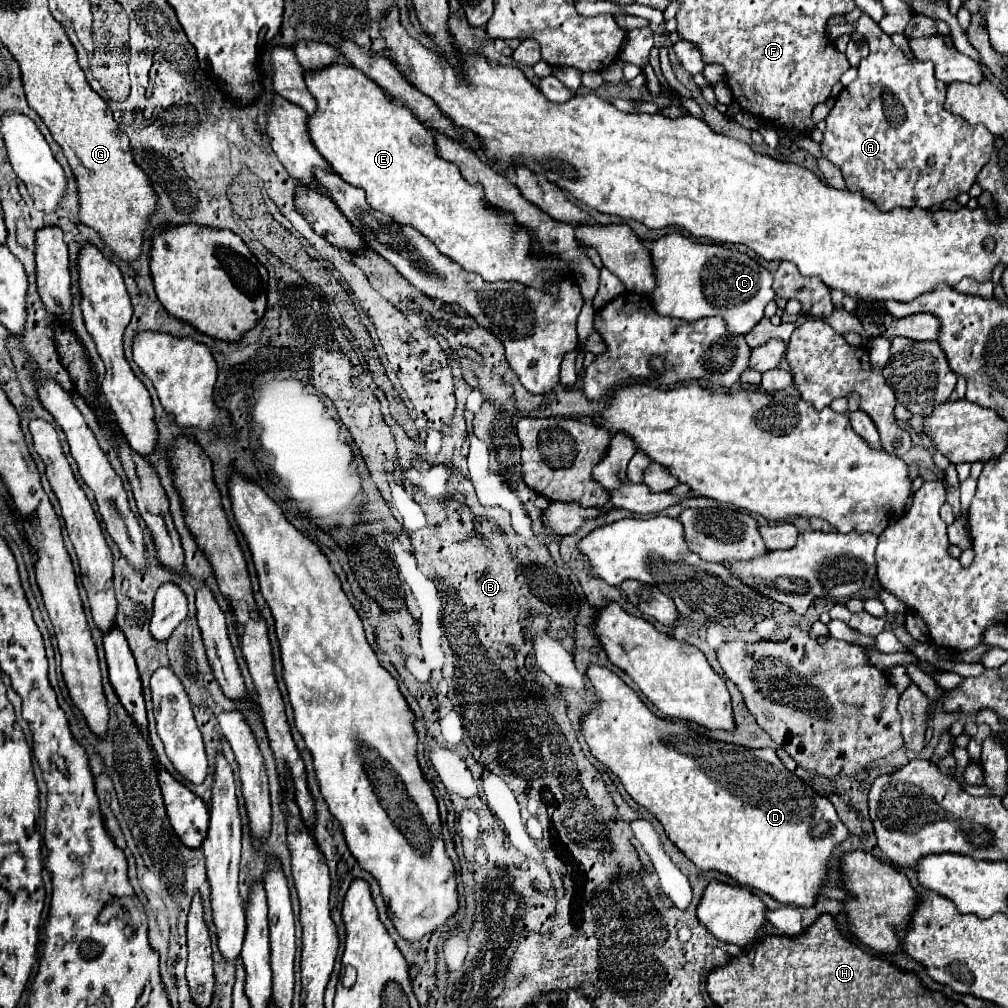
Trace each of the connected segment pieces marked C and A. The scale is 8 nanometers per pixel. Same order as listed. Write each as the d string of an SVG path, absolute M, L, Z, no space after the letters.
M672 232L672 234L666 234L666 236L650 242L648 252L652 258L654 280L656 280L656 286L650 294L650 304L660 316L682 318L682 320L722 316L728 332L748 334L762 320L766 304L774 298L772 274L764 266L760 266L754 258L750 258L748 254L742 254L738 250L730 250L722 244L698 242L698 240L692 240L680 232Z
M862 14L862 16L858 18L856 26L858 26L856 32L862 32L862 34L868 38L868 42L870 42L870 56L864 58L864 60L860 60L858 78L856 78L848 88L844 88L844 90L840 92L840 96L836 98L836 106L832 108L830 116L826 118L826 124L828 124L828 126L826 126L826 132L824 132L824 142L820 144L822 154L842 170L848 190L852 190L852 192L856 192L856 190L862 192L864 198L868 198L870 202L874 202L882 212L890 212L890 210L894 210L896 206L898 206L898 208L924 208L924 210L928 210L928 208L934 206L934 204L942 204L942 202L948 200L948 198L956 198L958 194L968 192L968 190L972 188L972 184L976 182L976 176L978 176L978 172L982 170L982 166L990 160L994 136L992 136L984 126L972 126L972 124L968 124L964 118L960 118L960 116L956 116L956 114L952 114L952 112L948 112L948 110L942 108L944 96L946 96L946 84L936 78L932 62L910 60L896 44L892 44L890 34L886 34L886 32L884 32L870 16L866 16L866 14Z

